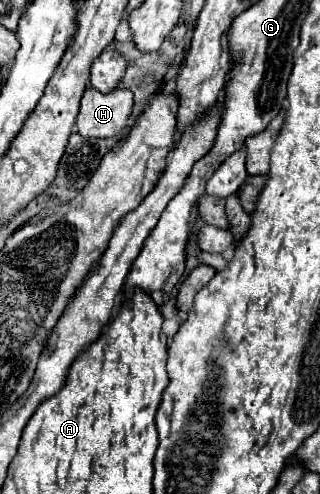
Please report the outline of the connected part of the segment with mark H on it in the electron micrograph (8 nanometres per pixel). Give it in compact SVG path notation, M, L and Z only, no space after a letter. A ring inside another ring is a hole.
M87 88L81 98L77 116L77 132L85 138L109 138L121 134L133 112L133 92L115 88L101 94L97 88Z

